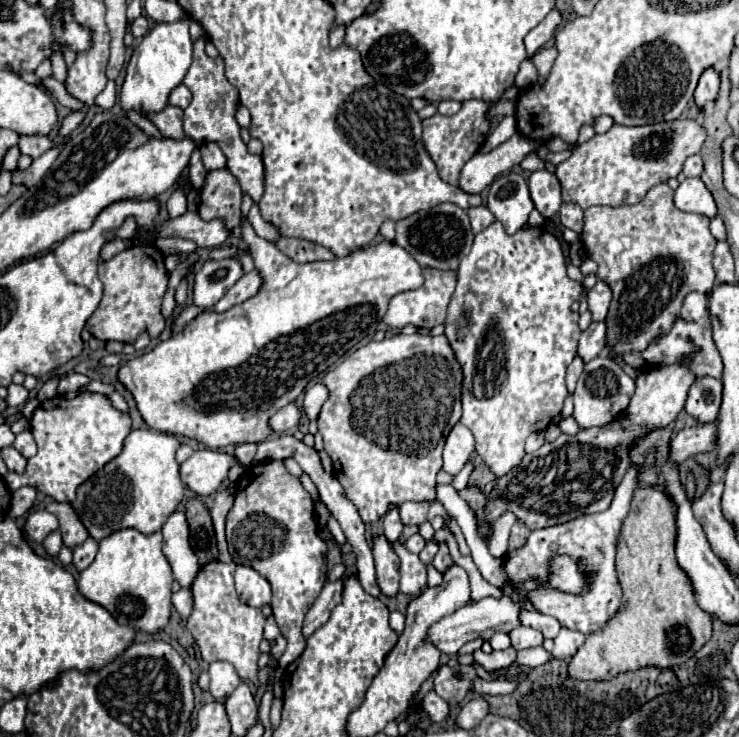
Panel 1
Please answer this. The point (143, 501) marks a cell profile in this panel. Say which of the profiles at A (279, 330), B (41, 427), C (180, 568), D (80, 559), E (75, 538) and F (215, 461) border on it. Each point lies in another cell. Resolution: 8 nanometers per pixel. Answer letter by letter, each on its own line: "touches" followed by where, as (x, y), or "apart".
A: touches (163, 431)
B: touches (102, 467)
C: touches (167, 519)
D: touches (94, 539)
E: touches (79, 519)
F: touches (180, 477)

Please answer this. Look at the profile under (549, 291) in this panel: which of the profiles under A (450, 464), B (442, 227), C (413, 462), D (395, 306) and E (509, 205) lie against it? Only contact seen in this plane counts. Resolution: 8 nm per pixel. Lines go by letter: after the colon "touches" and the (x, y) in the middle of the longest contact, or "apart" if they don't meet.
A: touches (472, 434)
B: touches (466, 255)
C: touches (461, 371)
D: touches (451, 297)
E: touches (505, 228)

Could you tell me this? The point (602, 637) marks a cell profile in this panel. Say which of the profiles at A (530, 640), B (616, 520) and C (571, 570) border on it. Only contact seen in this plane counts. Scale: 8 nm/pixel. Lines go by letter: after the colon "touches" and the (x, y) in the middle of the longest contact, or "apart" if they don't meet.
A: apart
B: touches (615, 564)
C: apart

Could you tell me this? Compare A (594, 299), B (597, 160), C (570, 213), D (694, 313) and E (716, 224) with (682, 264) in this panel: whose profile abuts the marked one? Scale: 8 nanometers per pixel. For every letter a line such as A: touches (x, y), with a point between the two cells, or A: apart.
A: touches (611, 298)
B: touches (626, 203)
C: touches (583, 223)
D: touches (687, 294)
E: touches (710, 231)

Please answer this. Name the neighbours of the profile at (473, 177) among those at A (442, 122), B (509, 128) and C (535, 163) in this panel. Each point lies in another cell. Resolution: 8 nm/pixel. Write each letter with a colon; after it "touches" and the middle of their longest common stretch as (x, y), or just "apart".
A: touches (463, 166)
B: touches (499, 144)
C: touches (526, 155)

